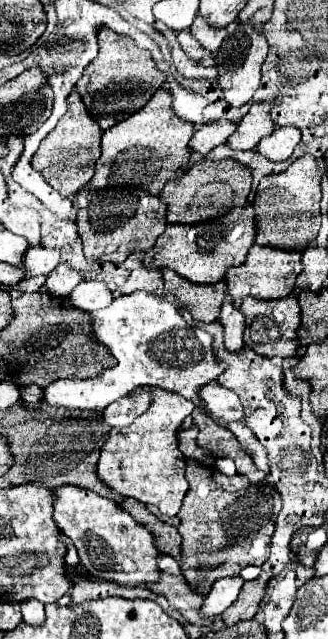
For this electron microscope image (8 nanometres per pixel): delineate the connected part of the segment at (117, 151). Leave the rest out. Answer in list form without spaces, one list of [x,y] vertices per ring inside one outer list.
[[[158,89],[152,95],[150,103],[146,103],[146,107],[142,107],[140,111],[130,115],[130,119],[124,119],[122,123],[116,123],[114,127],[110,127],[102,133],[102,143],[100,143],[102,145],[102,155],[94,165],[94,177],[88,183],[90,191],[106,189],[110,185],[110,187],[142,187],[150,195],[158,195],[162,191],[162,187],[166,185],[166,181],[176,179],[184,173],[184,169],[188,165],[188,157],[190,157],[188,141],[194,133],[194,125],[178,119],[170,111],[170,105],[172,105],[170,93],[166,89]]]

